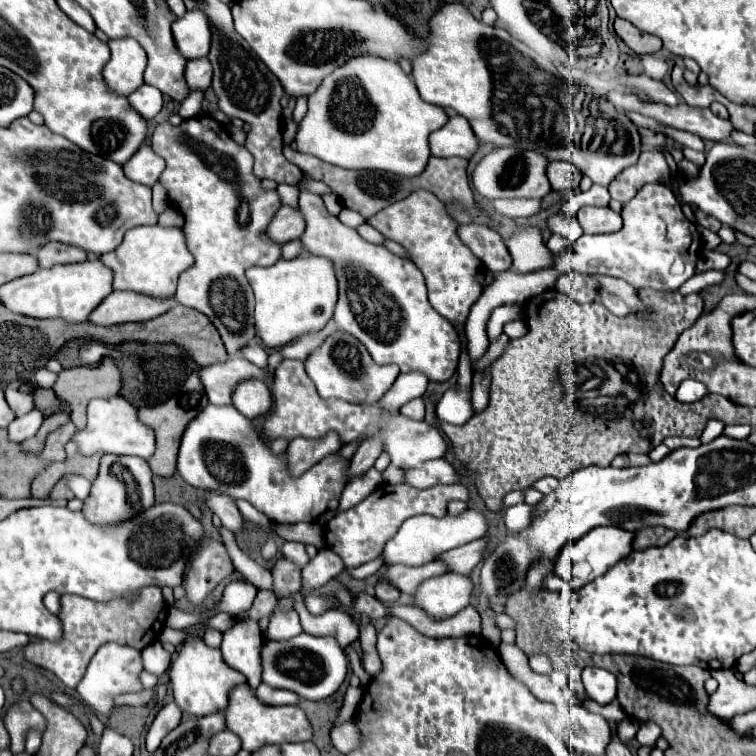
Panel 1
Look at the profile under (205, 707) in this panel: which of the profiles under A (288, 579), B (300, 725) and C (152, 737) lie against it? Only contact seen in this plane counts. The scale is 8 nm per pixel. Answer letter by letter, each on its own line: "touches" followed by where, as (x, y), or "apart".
A: apart
B: touches (230, 692)
C: touches (178, 707)

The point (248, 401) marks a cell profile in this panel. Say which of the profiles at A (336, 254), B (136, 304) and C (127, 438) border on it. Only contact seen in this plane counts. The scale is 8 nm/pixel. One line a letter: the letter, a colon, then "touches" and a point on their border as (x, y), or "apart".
A: apart
B: apart
C: apart

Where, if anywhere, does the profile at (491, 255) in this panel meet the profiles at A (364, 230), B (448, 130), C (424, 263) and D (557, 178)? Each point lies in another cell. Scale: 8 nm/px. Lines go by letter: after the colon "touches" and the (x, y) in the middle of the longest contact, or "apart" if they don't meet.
A: apart
B: apart
C: touches (469, 248)
D: apart

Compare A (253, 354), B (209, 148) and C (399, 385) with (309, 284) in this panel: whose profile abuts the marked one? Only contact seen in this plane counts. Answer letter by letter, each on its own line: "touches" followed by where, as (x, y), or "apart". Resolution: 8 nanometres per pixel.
A: touches (263, 345)
B: touches (253, 293)
C: apart

